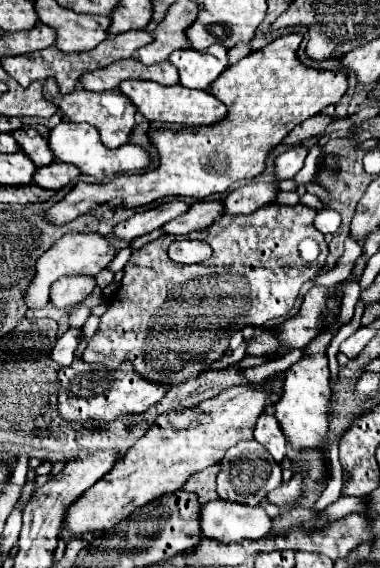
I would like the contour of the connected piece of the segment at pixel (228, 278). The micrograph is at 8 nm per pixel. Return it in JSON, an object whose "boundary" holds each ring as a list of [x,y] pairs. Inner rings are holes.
{"boundary":[[[266,204],[248,216],[226,214],[212,226],[184,236],[204,240],[214,248],[214,254],[204,264],[174,264],[168,258],[168,246],[174,240],[182,238],[174,234],[160,236],[154,242],[148,242],[142,248],[134,250],[128,264],[124,266],[124,278],[120,282],[120,288],[126,288],[126,298],[118,292],[110,298],[110,308],[100,318],[98,330],[82,354],[84,362],[98,362],[110,370],[116,370],[124,360],[130,360],[138,374],[152,382],[168,386],[188,382],[190,378],[204,374],[212,362],[222,358],[232,332],[242,330],[248,324],[262,326],[268,320],[288,316],[302,284],[318,276],[320,266],[324,264],[324,258],[328,254],[328,244],[324,240],[324,234],[320,234],[312,224],[314,216],[316,208],[304,204]],[[304,238],[314,238],[322,248],[322,254],[314,264],[308,264],[300,258],[298,244]]]}

